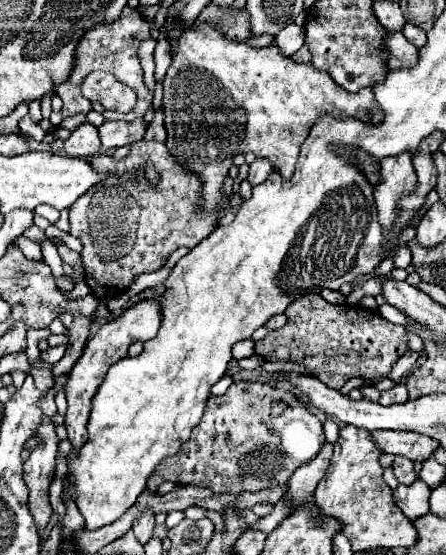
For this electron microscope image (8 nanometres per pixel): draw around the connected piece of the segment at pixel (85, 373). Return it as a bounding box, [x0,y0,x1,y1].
[64,300,160,456]

